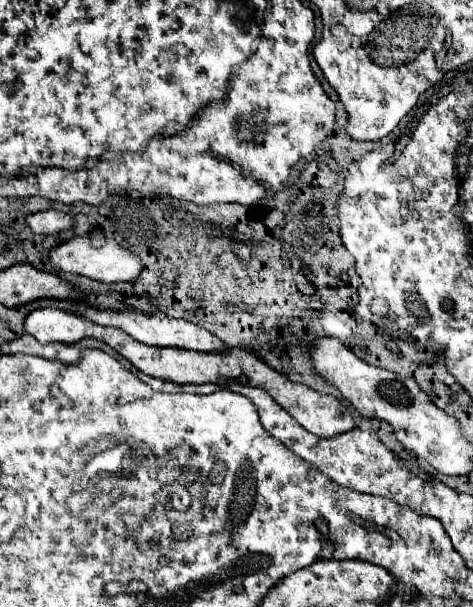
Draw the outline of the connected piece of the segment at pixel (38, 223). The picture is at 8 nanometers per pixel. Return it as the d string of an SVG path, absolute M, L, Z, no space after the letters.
M46 210L46 212L36 212L28 216L26 224L36 234L58 234L58 232L70 230L74 226L74 218L58 210Z

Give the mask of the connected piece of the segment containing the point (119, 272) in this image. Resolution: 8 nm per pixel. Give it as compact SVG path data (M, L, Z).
M84 236L84 238L72 238L68 242L62 242L58 248L50 252L52 264L62 272L72 272L80 276L88 276L96 282L114 284L114 282L134 282L142 272L142 262L136 254L116 244L116 240L108 240L104 236Z

